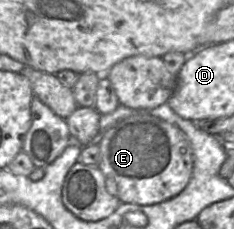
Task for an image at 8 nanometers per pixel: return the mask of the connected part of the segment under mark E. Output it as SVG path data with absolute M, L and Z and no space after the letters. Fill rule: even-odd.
M139 110L114 123L99 143L98 168L107 179L114 180L117 198L123 203L154 205L178 195L189 183L193 172L193 151L187 134L177 125L153 116L147 110Z

